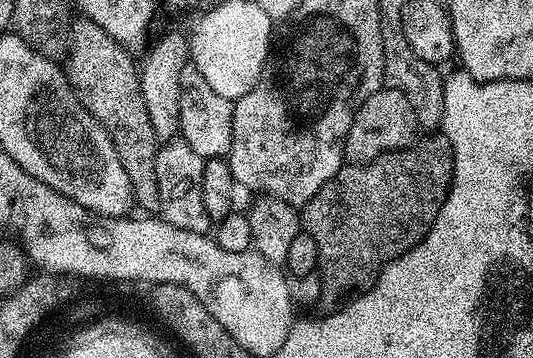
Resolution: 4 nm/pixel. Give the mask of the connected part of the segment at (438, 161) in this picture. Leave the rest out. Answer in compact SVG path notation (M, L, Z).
M425 135L408 149L396 149L379 155L365 165L344 164L339 172L300 210L302 230L319 243L319 278L322 310L344 309L377 282L382 269L411 251L429 234L453 182L453 148L444 135Z

